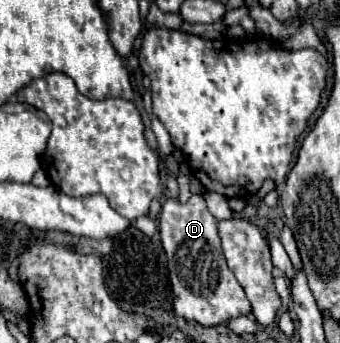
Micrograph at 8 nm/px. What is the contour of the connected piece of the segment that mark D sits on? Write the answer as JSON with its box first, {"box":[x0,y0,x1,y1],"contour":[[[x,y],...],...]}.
{"box":[158,195,250,325],"contour":[[[192,195],[188,203],[180,203],[178,199],[166,199],[158,217],[158,233],[160,233],[164,253],[168,257],[168,271],[170,271],[176,315],[190,321],[198,321],[200,325],[220,325],[232,317],[250,313],[250,301],[246,299],[244,289],[240,287],[234,273],[228,269],[224,261],[220,235],[218,235],[218,219],[208,211],[202,195]]]}

